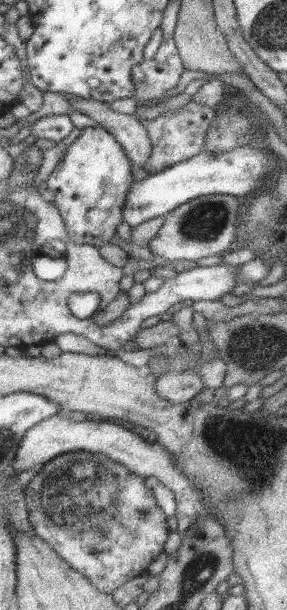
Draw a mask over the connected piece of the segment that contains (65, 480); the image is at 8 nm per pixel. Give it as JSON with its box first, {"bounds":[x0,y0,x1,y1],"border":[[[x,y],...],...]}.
{"bounds":[24,451,167,594],"border":[[[73,451],[73,452],[63,452],[51,460],[47,460],[45,464],[37,468],[33,478],[29,480],[27,488],[24,490],[24,500],[26,504],[26,509],[28,512],[29,523],[31,523],[33,531],[37,537],[39,537],[43,542],[47,543],[56,553],[63,562],[66,562],[73,570],[81,572],[87,580],[94,587],[97,588],[99,592],[105,594],[111,594],[111,591],[117,589],[123,583],[131,580],[134,576],[140,575],[143,572],[147,572],[146,568],[149,563],[163,551],[163,544],[167,539],[167,523],[165,523],[165,514],[157,506],[156,501],[153,499],[152,493],[145,487],[143,483],[142,476],[133,474],[129,472],[123,464],[103,456],[103,454],[95,454],[95,452],[85,452],[85,451]]]}

